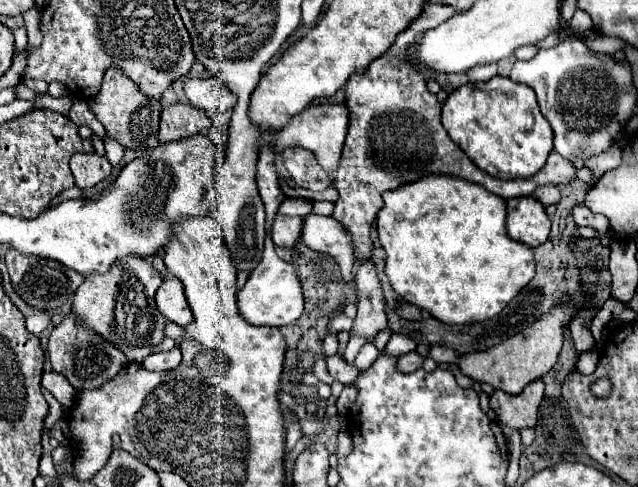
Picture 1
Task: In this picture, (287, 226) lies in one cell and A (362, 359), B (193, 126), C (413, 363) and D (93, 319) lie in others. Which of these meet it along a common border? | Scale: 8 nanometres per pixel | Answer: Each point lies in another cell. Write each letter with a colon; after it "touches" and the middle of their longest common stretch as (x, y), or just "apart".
A: apart
B: apart
C: apart
D: apart

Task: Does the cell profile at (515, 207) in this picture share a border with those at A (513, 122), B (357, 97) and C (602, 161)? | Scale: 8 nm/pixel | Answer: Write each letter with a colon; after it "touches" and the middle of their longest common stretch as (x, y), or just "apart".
A: apart
B: touches (519, 196)
C: apart

